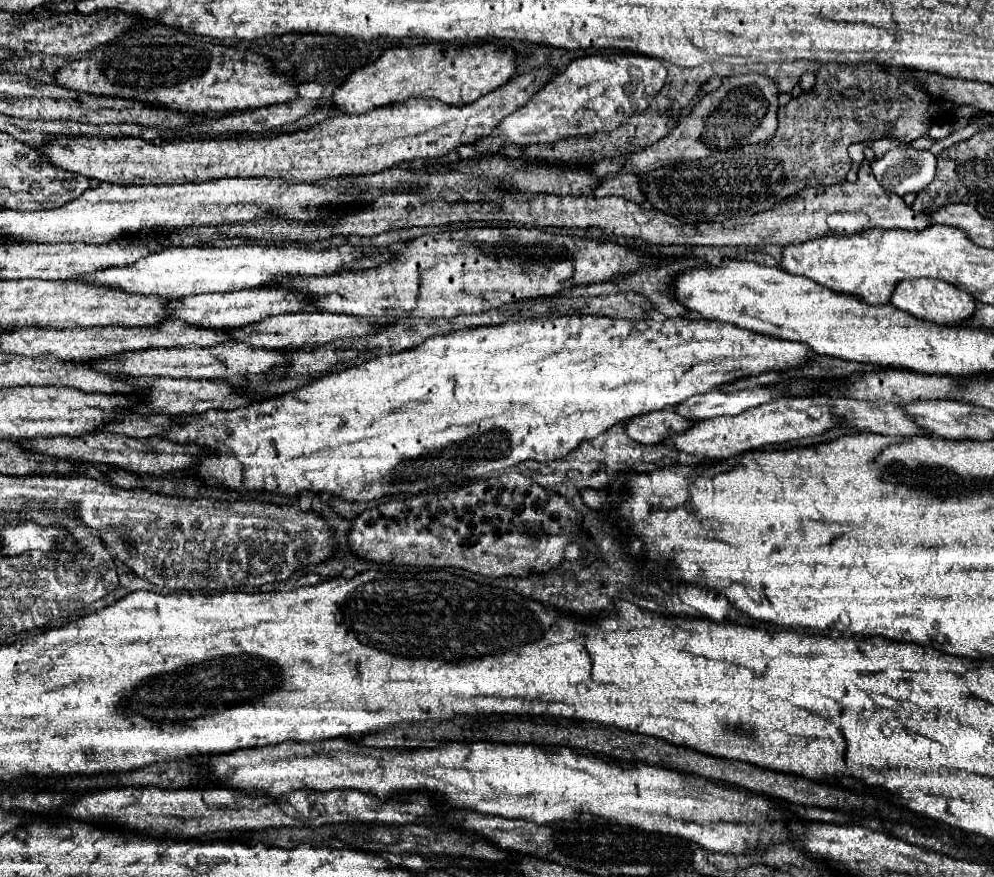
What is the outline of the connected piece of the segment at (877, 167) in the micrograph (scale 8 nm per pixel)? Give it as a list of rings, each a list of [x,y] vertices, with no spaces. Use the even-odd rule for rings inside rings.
[[[907,145],[891,149],[883,159],[871,163],[883,189],[901,197],[927,187],[935,177],[935,165],[937,161],[929,151],[917,151]]]

